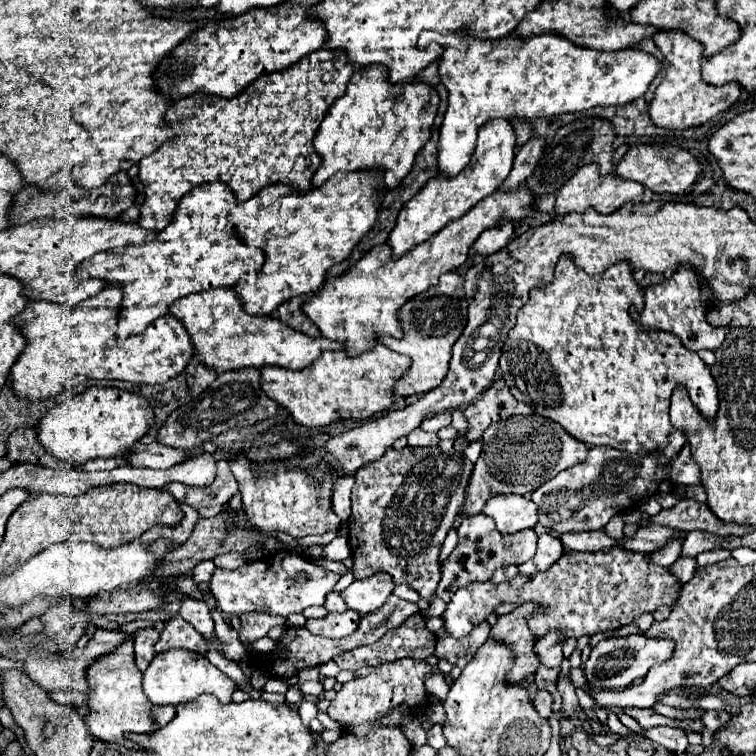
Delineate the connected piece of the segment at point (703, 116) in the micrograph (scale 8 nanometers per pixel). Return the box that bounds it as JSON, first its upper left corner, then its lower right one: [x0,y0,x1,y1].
[648,30,742,130]

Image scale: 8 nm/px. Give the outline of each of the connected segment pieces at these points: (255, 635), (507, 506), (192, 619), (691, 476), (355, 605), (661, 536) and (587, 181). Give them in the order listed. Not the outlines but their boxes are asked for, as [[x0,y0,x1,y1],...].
[[240,612,286,642],[482,494,538,534],[180,596,217,638],[670,442,702,484],[342,572,394,614],[622,524,686,552],[556,164,646,216]]

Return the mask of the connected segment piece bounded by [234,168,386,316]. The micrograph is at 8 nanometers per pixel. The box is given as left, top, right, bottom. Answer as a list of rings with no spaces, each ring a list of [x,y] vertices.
[[[372,168],[364,172],[334,174],[322,186],[318,188],[312,186],[306,192],[298,192],[290,184],[270,184],[262,192],[258,192],[258,196],[252,196],[252,200],[238,204],[234,216],[234,228],[242,232],[242,240],[246,240],[246,244],[254,244],[254,246],[264,244],[262,248],[266,252],[264,266],[256,270],[250,264],[250,268],[242,274],[242,280],[238,280],[236,284],[236,292],[244,296],[246,310],[250,314],[266,316],[272,314],[282,302],[294,296],[316,292],[322,286],[322,276],[326,274],[326,270],[346,260],[352,248],[374,228],[384,194],[386,194],[386,186],[382,182],[382,170]]]

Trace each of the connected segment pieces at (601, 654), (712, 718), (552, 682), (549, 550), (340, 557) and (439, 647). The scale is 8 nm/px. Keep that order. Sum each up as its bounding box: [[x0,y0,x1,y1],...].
[[584,634,672,690],[702,710,731,748],[536,666,562,714],[518,532,562,574],[323,536,352,562],[436,622,490,668]]

